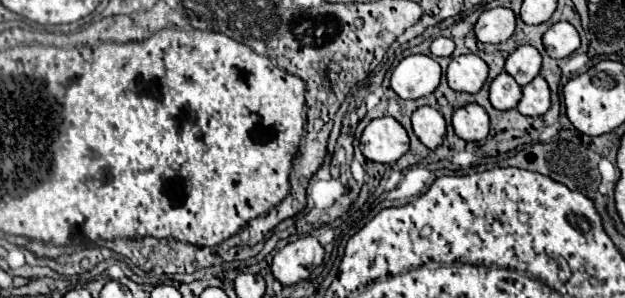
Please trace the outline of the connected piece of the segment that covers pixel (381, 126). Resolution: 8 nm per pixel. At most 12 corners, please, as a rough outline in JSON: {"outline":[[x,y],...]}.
{"outline":[[394,117],[372,119],[360,151],[376,163],[396,163],[408,133]]}

